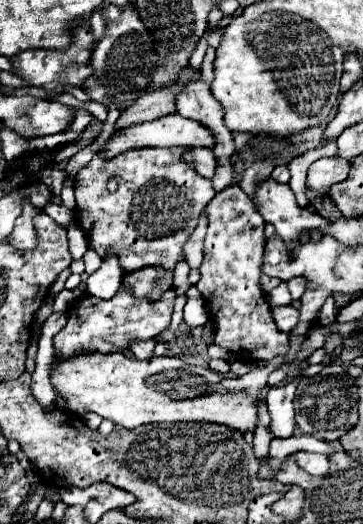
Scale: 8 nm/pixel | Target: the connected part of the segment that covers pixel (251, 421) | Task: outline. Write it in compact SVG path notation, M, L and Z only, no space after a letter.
M77 353L69 359L55 355L51 385L75 415L97 413L127 429L145 423L207 421L247 433L255 431L257 423L257 407L253 403L255 387L251 387L249 373L237 379L225 379L221 373L189 365L181 357L139 361L123 353Z

